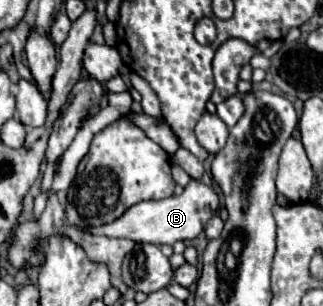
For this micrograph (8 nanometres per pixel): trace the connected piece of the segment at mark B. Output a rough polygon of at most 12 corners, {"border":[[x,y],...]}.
{"border":[[192,180],[180,196],[138,202],[82,228],[138,244],[196,238],[220,206]]}

